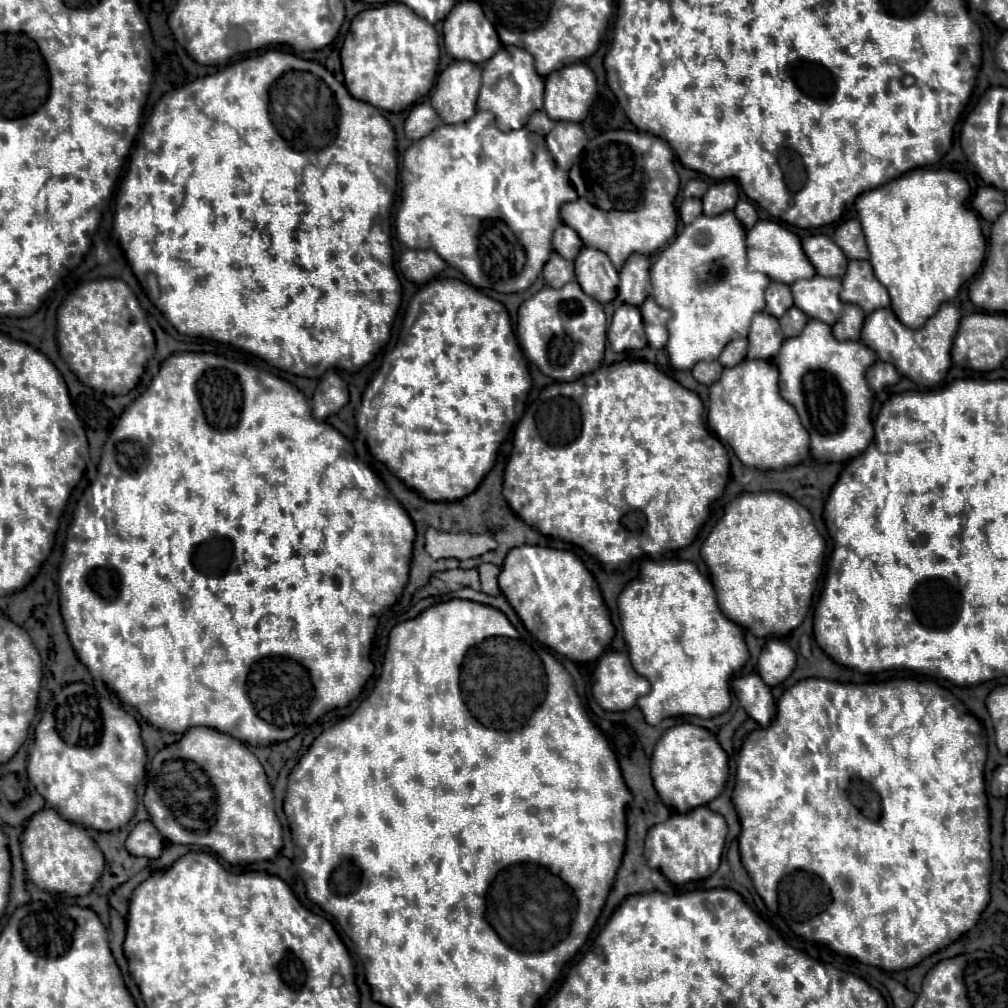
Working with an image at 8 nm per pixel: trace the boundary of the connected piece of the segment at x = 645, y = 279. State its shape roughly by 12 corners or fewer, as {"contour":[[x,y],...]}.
{"contour":[[632,253],[620,271],[618,299],[642,305],[650,295],[650,261]]}

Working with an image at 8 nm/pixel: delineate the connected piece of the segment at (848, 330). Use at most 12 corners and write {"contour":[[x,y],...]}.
{"contour":[[846,303],[842,317],[832,325],[840,341],[858,341],[864,311]]}

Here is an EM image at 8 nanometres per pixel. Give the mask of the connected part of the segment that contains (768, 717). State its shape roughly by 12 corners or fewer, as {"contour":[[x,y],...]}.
{"contour":[[756,673],[734,679],[732,691],[760,727],[776,715],[770,687]]}

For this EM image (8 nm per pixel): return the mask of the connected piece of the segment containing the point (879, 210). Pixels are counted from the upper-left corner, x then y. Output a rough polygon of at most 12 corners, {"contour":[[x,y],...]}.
{"contour":[[956,171],[862,193],[874,275],[922,327],[982,267]]}

